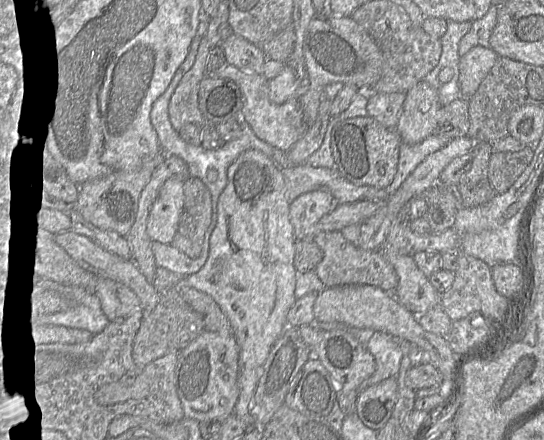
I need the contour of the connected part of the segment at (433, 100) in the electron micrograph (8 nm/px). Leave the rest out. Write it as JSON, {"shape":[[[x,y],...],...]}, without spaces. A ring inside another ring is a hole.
{"shape":[[[425,80],[409,89],[396,126],[402,142],[414,145],[434,135],[441,107],[438,89]]]}

